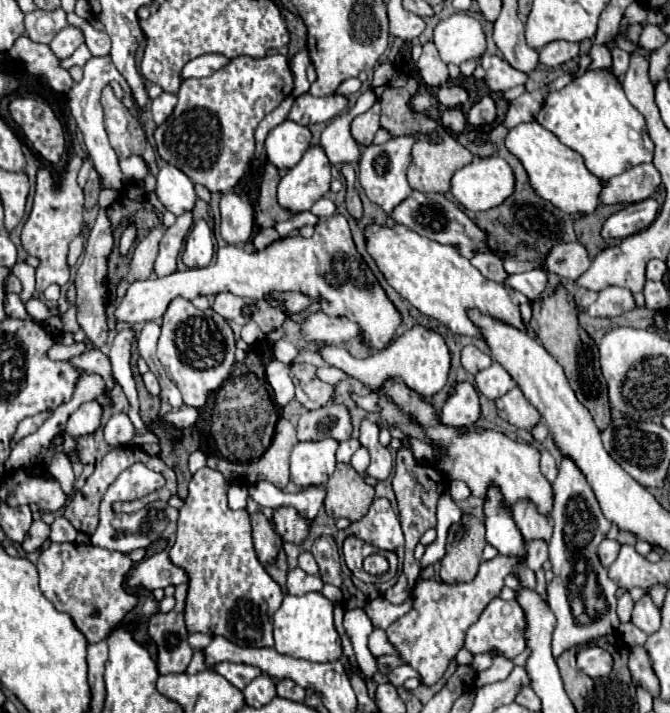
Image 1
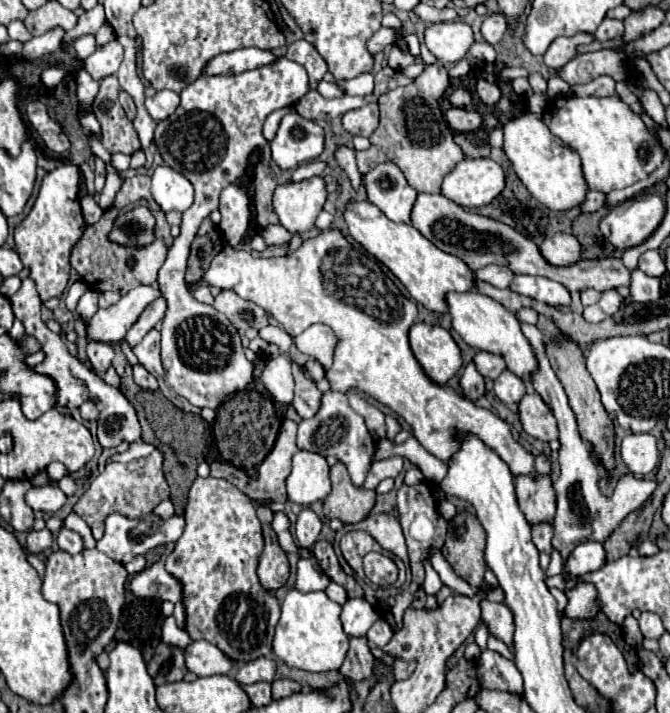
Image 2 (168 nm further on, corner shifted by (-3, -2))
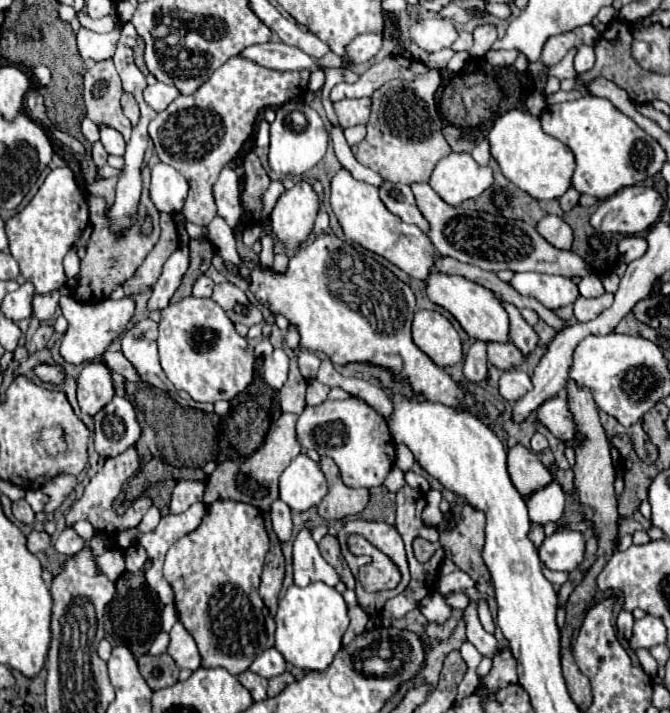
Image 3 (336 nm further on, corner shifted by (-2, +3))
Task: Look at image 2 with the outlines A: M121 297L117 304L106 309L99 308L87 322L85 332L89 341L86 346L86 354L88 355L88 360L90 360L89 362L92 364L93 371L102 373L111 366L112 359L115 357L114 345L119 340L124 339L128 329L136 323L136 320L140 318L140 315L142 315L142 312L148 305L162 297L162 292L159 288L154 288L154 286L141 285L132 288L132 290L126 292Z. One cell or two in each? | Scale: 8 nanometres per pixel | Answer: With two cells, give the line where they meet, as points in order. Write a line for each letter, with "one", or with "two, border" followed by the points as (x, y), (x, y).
A: two, border (89, 340), (110, 341), (114, 344)

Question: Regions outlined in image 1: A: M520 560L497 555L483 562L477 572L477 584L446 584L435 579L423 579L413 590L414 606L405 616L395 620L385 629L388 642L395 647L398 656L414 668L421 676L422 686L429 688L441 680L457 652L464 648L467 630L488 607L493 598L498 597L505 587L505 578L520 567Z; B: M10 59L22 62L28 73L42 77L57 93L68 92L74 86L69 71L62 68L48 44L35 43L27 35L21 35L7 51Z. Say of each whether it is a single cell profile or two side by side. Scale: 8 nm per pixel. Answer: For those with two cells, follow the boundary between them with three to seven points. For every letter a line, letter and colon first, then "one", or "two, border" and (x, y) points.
A: one
B: one

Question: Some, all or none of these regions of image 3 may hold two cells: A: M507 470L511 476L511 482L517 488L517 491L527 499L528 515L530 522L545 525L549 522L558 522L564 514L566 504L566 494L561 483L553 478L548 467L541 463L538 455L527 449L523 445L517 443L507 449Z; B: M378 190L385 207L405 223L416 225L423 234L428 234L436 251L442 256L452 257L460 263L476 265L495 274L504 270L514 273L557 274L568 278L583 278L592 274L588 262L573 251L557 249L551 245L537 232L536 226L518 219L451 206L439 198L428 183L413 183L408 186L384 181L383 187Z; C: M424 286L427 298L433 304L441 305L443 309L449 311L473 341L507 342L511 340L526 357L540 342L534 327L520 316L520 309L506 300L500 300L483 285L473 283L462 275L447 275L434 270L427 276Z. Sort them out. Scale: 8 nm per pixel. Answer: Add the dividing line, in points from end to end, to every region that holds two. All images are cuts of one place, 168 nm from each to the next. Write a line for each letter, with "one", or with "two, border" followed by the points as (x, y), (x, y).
A: two, border (553, 478), (540, 487), (527, 499)
B: two, border (410, 186), (415, 204), (429, 224), (428, 234)
C: two, border (500, 300), (499, 302), (507, 314), (509, 340)

